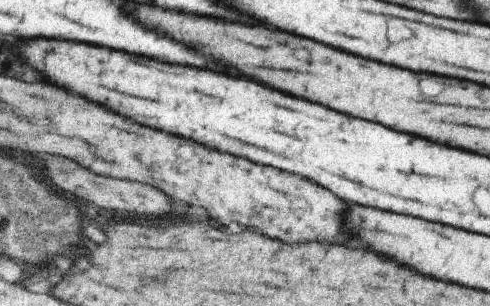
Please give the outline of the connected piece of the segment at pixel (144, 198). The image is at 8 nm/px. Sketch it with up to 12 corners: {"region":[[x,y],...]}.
{"region":[[61,156],[45,160],[51,187],[99,208],[165,216],[161,190],[97,176]]}

